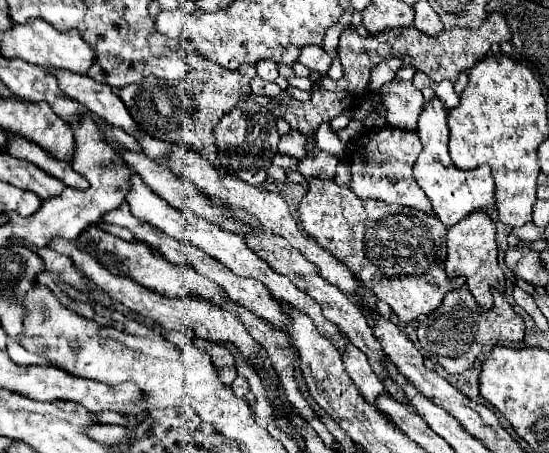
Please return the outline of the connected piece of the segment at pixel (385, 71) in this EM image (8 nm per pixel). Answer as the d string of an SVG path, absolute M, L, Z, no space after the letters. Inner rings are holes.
M390 59L390 61L382 61L380 65L376 65L376 69L372 71L372 81L370 81L370 89L372 91L378 91L384 83L388 83L390 79L394 79L394 75L396 75L396 71L402 67L402 63L400 61L396 61L396 59Z

